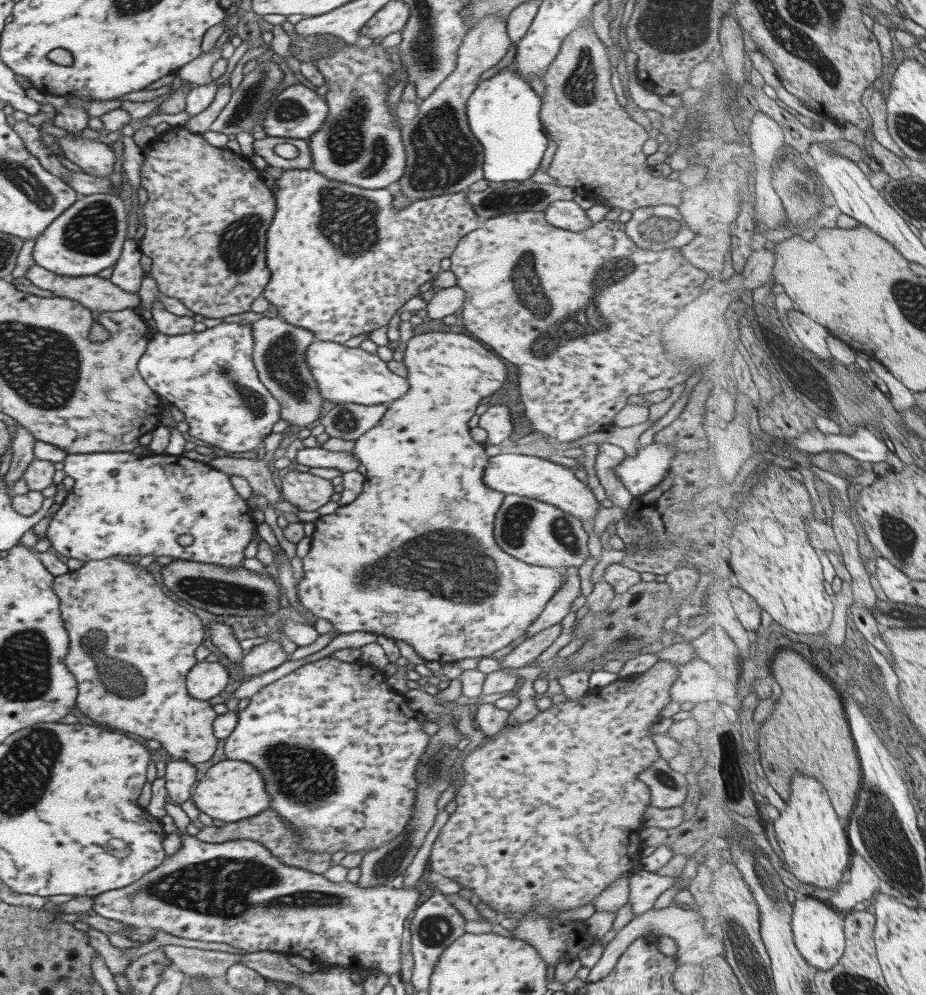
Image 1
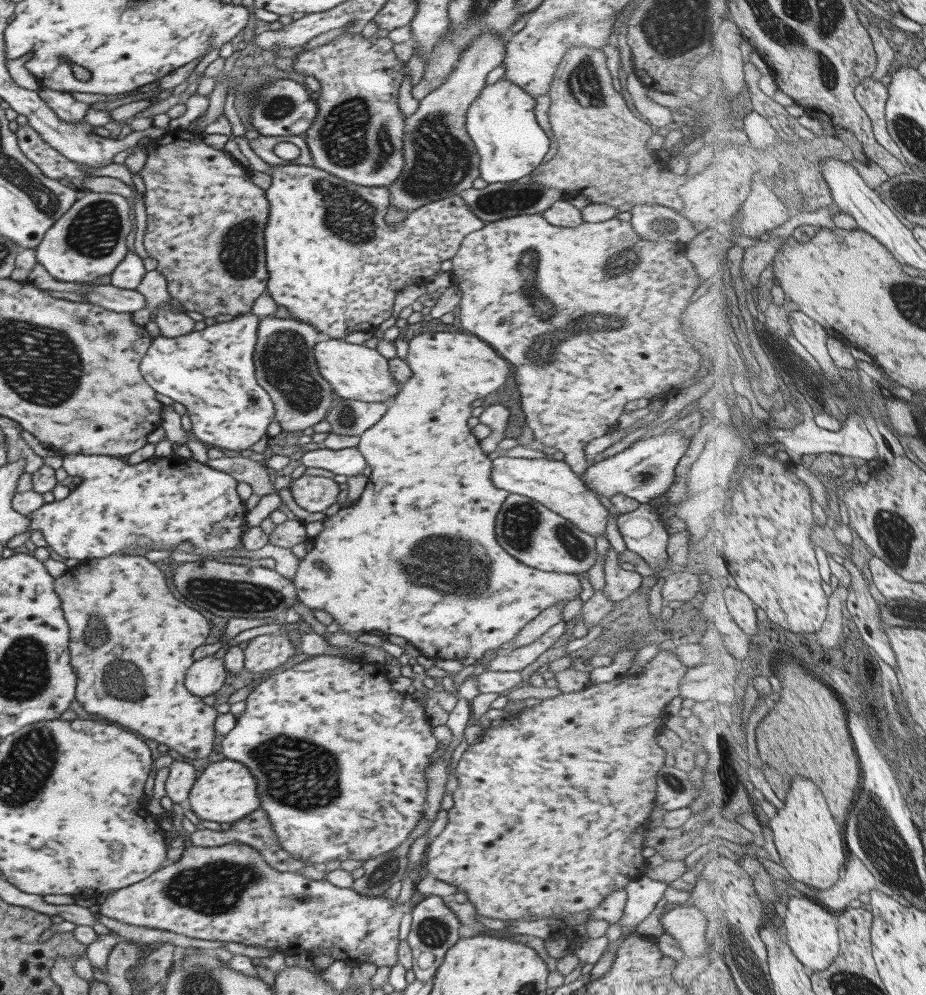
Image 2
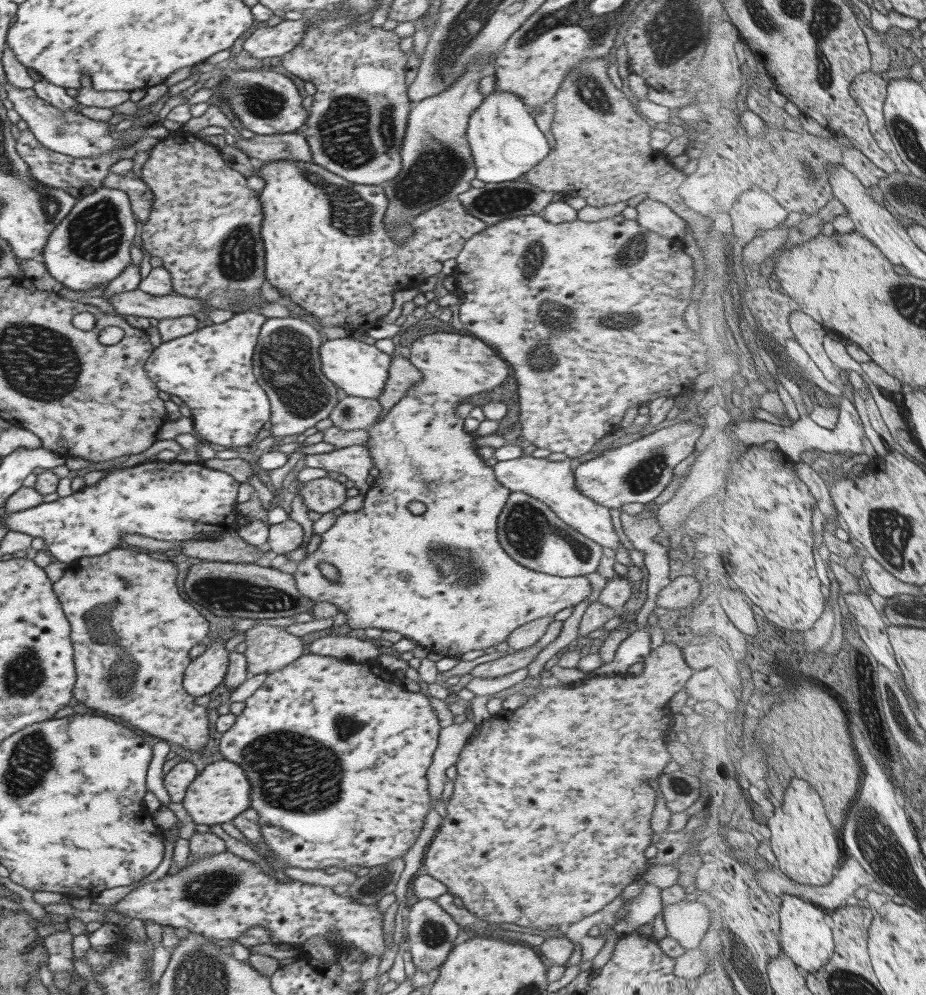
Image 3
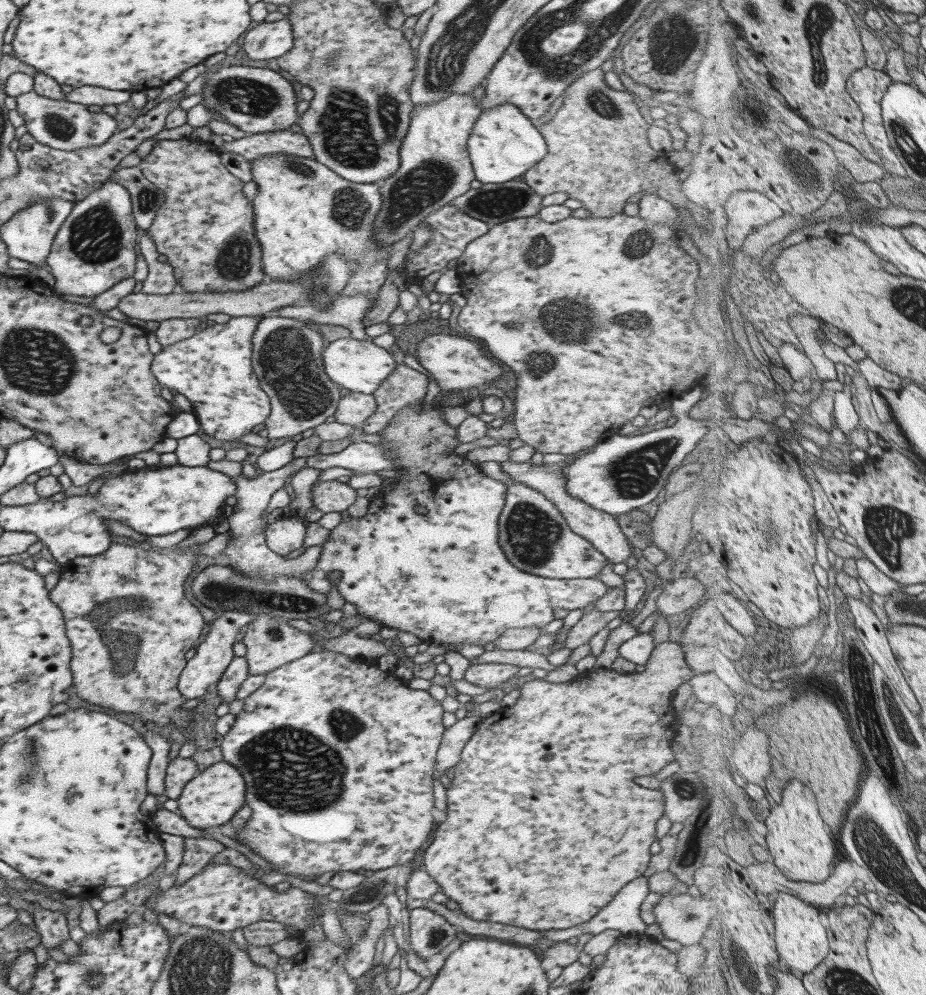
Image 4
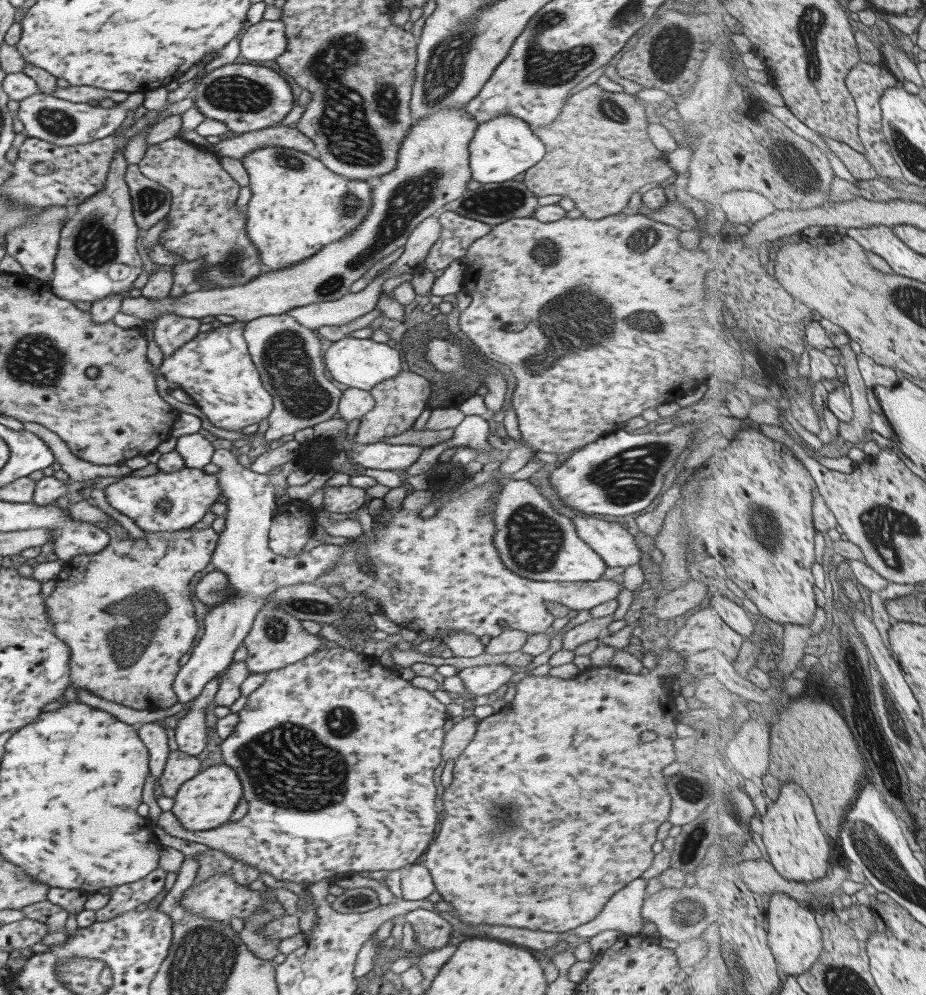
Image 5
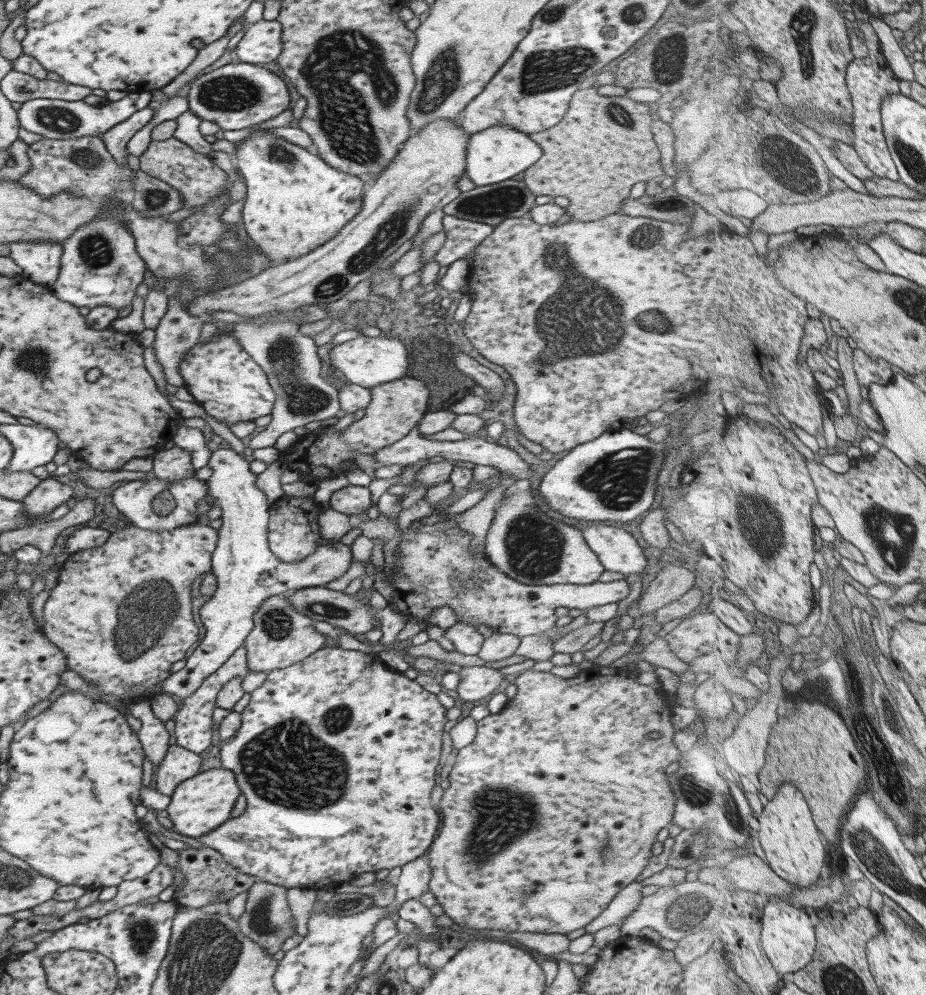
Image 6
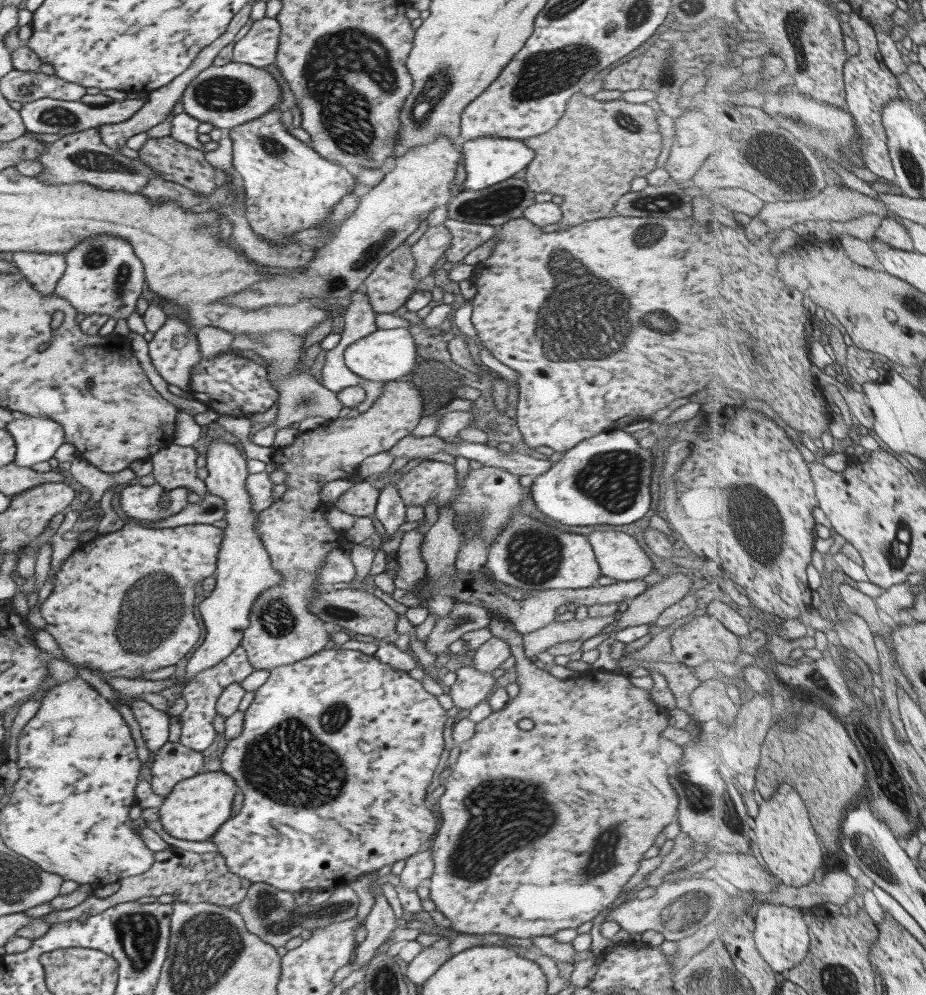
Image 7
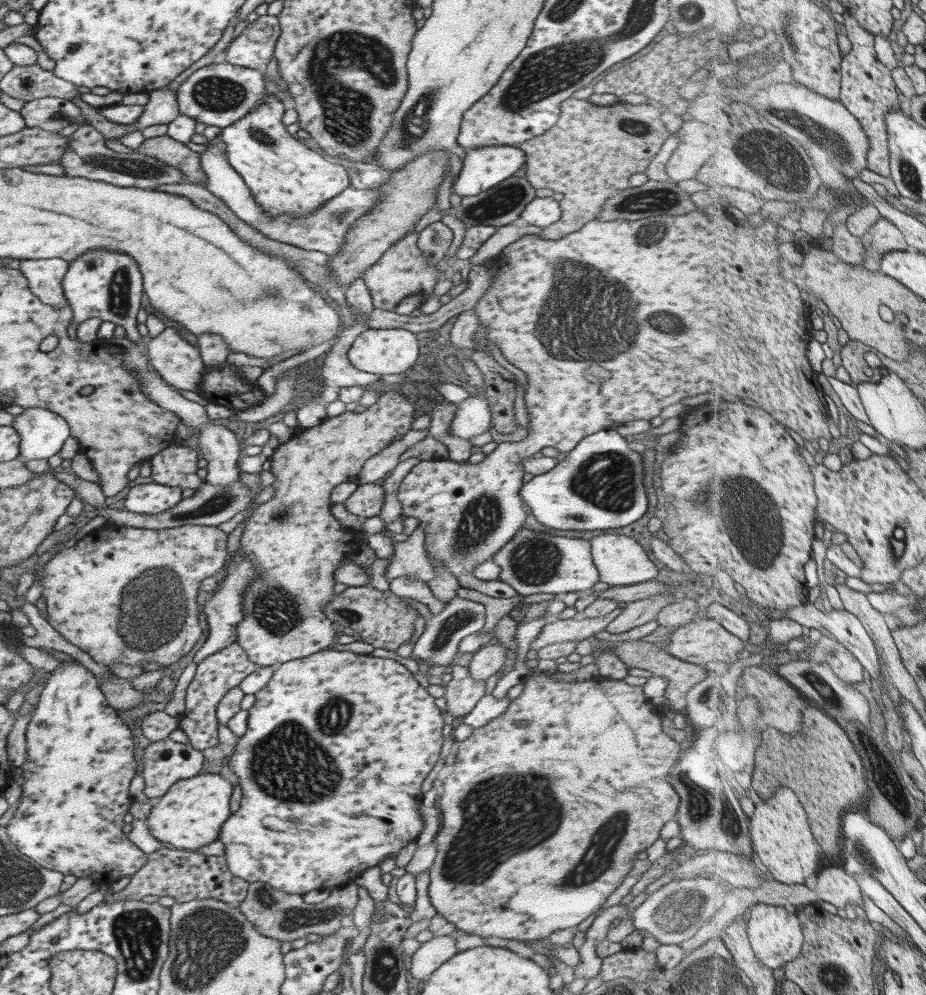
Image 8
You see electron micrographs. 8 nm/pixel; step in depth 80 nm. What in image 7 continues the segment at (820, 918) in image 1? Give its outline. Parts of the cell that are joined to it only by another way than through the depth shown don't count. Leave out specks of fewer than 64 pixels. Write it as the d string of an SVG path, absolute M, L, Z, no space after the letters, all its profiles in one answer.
M764 901L753 920L756 926L754 929L756 945L773 970L779 973L791 970L807 958L809 946L811 946L811 936L809 936L809 926L807 926L801 910Z

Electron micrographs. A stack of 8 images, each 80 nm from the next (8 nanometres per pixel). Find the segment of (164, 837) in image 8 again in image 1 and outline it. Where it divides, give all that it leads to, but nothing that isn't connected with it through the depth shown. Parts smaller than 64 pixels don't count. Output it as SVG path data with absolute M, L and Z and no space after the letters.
M225 759L211 766L197 782L193 796L193 804L199 812L206 814L211 820L225 823L237 822L255 816L270 807L270 798L263 792L263 778L251 764Z

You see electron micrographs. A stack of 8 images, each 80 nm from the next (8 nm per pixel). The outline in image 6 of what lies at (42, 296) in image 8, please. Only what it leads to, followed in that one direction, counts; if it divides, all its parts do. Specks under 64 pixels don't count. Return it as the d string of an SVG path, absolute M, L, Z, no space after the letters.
M17 242L17 244L9 244L9 252L11 252L9 257L20 269L20 276L27 278L30 282L37 283L39 286L49 288L57 280L57 274L59 274L61 249L58 242Z

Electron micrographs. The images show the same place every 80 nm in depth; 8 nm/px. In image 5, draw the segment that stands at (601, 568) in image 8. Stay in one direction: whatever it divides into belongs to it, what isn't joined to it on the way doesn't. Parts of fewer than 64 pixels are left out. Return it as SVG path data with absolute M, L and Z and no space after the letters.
M580 511L573 512L570 521L577 536L591 548L607 567L623 567L637 564L639 550L633 537L623 530L617 519L586 515Z

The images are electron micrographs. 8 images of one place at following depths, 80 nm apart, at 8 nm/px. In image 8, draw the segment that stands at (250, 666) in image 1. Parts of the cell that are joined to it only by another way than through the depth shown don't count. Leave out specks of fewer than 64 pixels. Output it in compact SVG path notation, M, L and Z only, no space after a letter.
M388 391L377 399L375 404L371 404L363 412L354 414L353 412L345 412L335 417L325 417L319 424L298 430L293 434L288 441L280 445L271 446L272 451L268 454L268 460L271 467L269 471L274 476L274 481L271 486L275 487L275 495L271 497L269 501L260 504L249 516L243 527L242 535L239 541L239 552L243 554L246 559L249 559L254 564L256 570L256 578L244 588L242 592L242 611L244 614L243 620L236 625L235 634L237 635L236 643L246 652L248 659L255 665L260 666L278 666L289 660L301 659L313 654L314 652L322 651L326 649L331 642L333 642L333 633L335 632L336 625L331 622L322 611L322 606L332 599L332 588L335 584L334 578L332 577L333 571L335 570L336 564L347 558L351 554L355 554L359 549L361 540L359 539L360 534L355 529L348 529L339 524L338 520L330 513L331 502L329 502L329 492L331 489L340 482L347 482L355 480L355 476L361 470L363 463L368 458L371 458L374 454L377 454L380 450L387 448L390 445L391 440L395 436L405 435L410 429L411 422L413 421L413 414L415 408L413 404L399 392Z

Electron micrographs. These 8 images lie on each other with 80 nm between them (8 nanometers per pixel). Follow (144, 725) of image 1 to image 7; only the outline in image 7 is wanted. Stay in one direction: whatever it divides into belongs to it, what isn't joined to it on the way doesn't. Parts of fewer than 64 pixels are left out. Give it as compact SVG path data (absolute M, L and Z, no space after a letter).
M125 523L120 529L98 534L87 543L81 543L68 555L55 573L53 588L46 600L40 604L40 615L46 622L46 630L57 643L64 660L71 666L83 666L89 670L98 670L106 676L118 676L119 678L135 679L140 672L153 672L158 668L174 665L179 662L193 648L193 644L199 638L199 626L193 615L193 595L195 584L203 578L214 574L215 559L219 554L219 546L222 544L223 531L211 524L185 524L175 528L151 528L137 523Z

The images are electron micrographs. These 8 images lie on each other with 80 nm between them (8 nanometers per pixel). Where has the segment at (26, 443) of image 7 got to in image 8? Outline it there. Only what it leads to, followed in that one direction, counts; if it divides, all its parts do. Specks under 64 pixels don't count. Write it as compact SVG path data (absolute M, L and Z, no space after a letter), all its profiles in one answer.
M27 408L19 416L13 417L11 428L17 431L19 436L18 459L39 460L47 459L57 454L65 438L69 436L69 427L63 418L41 408Z

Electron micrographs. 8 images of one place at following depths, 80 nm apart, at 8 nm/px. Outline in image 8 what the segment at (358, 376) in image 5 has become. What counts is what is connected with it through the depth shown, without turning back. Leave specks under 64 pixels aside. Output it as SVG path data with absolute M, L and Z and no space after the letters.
M368 329L361 332L346 353L351 366L361 373L377 376L401 374L419 358L416 336L404 329Z

